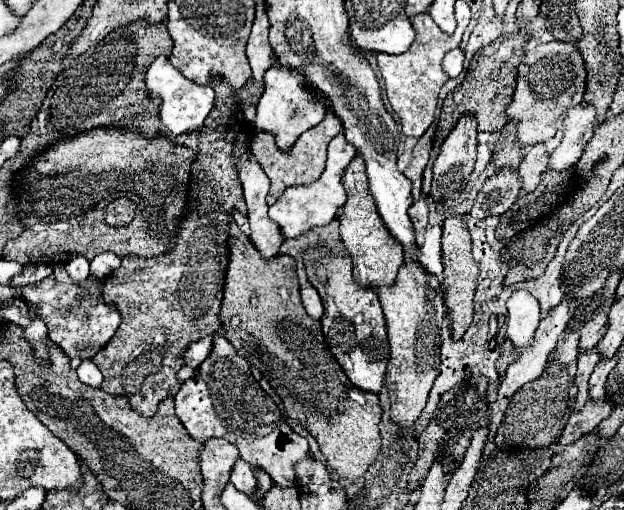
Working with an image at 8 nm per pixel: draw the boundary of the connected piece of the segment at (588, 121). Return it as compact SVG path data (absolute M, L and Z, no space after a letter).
M571 107L563 119L563 139L561 143L551 151L547 167L553 171L565 171L577 163L577 159L583 153L585 143L595 131L595 111L591 107Z

